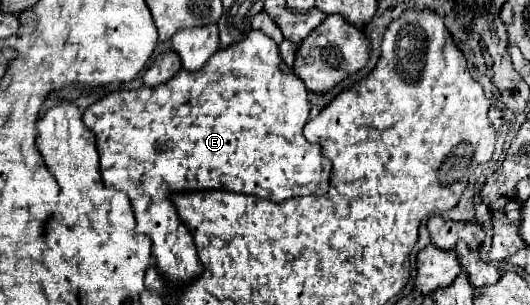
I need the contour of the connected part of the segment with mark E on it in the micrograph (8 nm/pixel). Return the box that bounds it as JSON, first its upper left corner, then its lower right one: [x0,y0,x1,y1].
[84,30,332,284]

